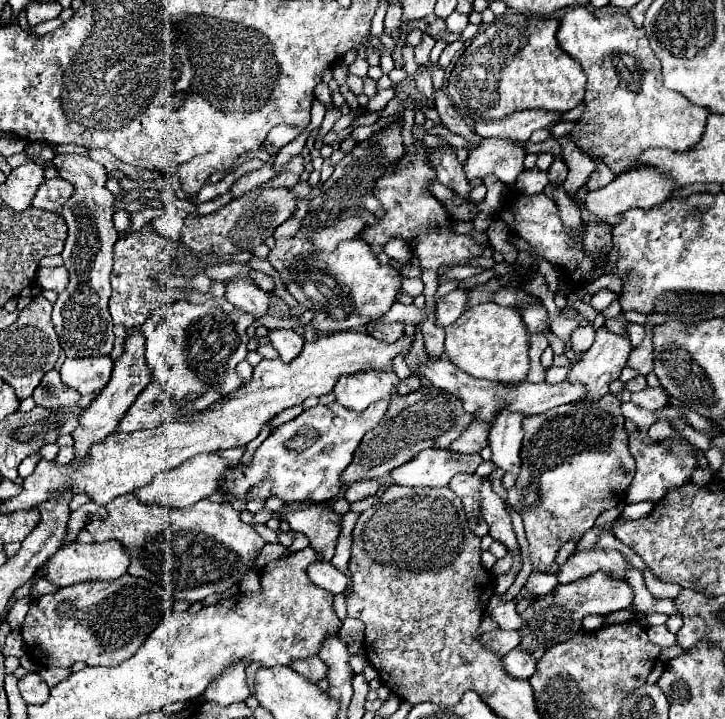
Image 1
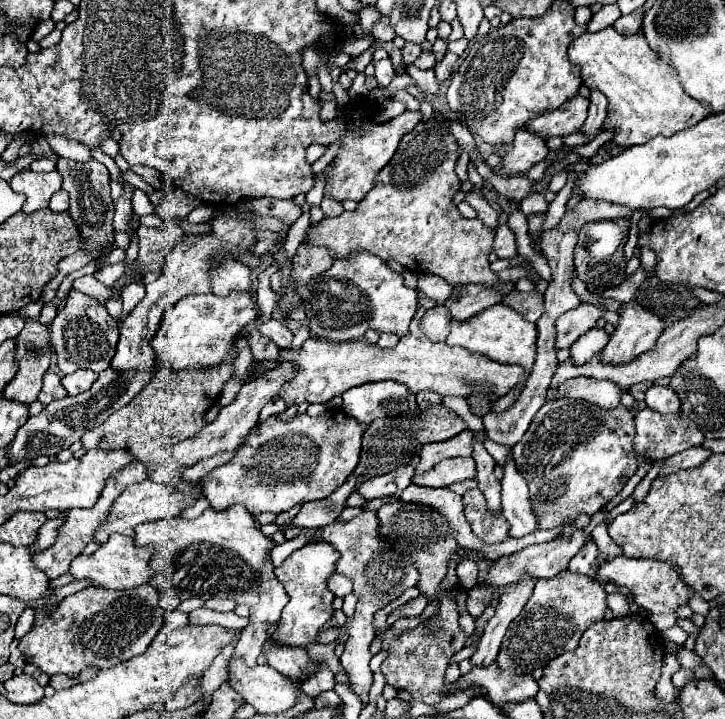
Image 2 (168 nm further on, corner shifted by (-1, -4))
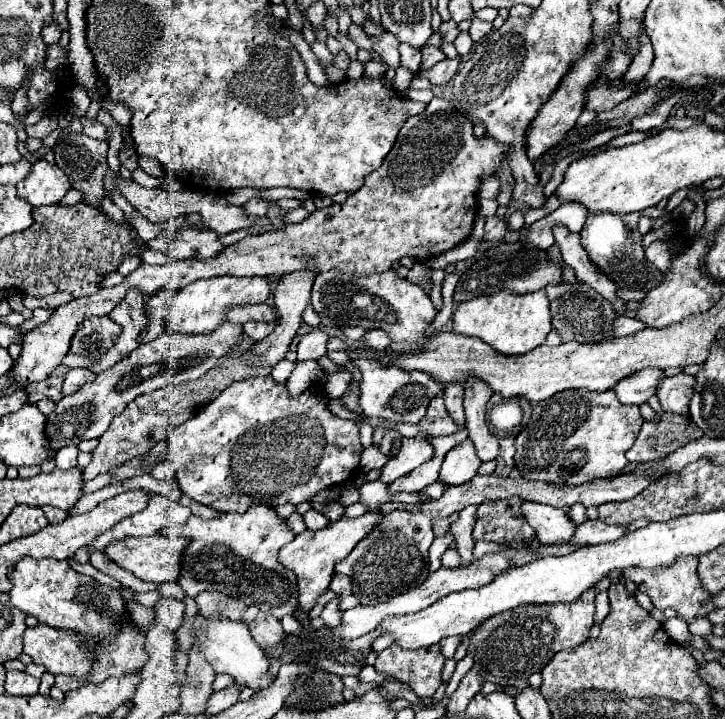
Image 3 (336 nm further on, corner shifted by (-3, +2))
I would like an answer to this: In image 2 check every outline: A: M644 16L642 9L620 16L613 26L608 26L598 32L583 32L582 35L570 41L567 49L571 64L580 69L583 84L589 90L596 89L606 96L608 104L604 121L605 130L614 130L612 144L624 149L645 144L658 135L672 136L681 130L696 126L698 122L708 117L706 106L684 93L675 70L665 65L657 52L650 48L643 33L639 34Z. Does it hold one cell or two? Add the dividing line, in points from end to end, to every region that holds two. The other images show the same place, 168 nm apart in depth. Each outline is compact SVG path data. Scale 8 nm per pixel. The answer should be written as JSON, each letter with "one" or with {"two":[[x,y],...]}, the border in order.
{"A":{"two":[[612,27],[620,33],[638,34]]}}

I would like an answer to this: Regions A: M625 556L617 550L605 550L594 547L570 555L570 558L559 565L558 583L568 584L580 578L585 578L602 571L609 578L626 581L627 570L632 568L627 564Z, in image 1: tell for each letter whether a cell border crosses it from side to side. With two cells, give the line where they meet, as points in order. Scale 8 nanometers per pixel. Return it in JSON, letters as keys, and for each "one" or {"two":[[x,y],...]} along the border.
{"A":"one"}

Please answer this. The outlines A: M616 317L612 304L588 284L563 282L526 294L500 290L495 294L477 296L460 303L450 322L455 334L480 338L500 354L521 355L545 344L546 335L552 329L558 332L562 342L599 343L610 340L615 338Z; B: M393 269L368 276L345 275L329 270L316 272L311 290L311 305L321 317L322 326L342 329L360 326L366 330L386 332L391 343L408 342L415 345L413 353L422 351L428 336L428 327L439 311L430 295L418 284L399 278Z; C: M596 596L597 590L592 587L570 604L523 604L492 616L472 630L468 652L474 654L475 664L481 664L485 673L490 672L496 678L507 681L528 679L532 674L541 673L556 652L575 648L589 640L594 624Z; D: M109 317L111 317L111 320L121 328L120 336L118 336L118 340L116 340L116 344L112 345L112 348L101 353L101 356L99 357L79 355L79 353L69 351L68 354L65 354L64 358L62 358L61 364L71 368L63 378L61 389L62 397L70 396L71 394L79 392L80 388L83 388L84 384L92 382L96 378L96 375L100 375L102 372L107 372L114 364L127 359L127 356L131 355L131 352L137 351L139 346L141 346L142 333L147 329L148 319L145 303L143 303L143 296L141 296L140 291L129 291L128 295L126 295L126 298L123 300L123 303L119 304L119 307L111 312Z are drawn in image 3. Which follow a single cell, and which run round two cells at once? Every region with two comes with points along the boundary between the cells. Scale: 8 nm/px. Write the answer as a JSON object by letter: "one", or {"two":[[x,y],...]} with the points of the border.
{"A":{"two":[[545,289],[549,309],[552,328]]},"B":"one","C":"one","D":{"two":[[71,369],[74,367],[84,367],[96,374]]}}

